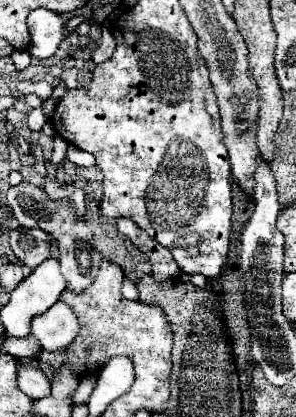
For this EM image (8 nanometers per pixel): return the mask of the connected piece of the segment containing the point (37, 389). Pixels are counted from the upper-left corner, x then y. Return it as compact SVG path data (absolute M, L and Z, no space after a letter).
M21 358L21 374L19 374L19 388L29 396L29 398L45 398L47 392L51 392L51 384L47 376L39 370L37 360L31 358Z

